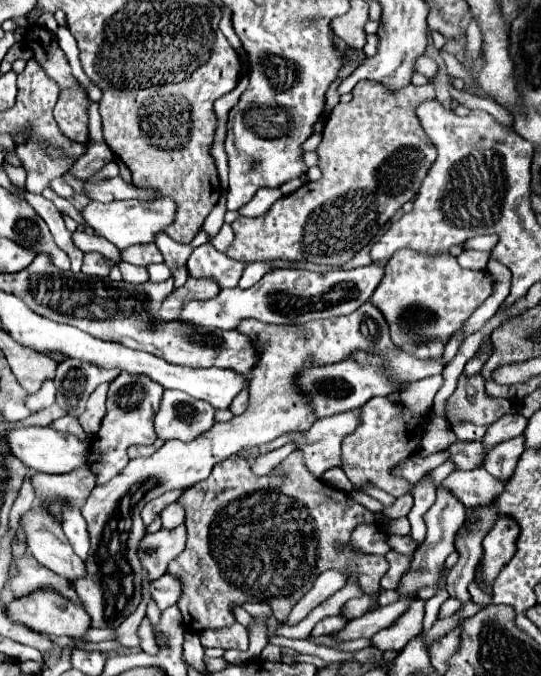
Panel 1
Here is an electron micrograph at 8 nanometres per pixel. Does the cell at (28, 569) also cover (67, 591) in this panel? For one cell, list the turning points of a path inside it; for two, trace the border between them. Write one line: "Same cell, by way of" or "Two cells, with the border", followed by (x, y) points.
Same cell, by way of (48, 579)

